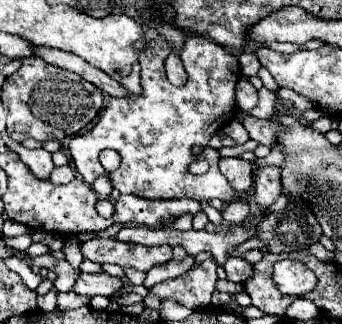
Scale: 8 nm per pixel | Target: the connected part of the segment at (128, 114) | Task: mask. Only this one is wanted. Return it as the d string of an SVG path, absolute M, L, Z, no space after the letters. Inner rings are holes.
M156 38L150 44L152 46L140 54L144 92L140 96L132 96L132 100L110 98L110 104L104 106L98 122L72 138L70 152L78 176L86 184L94 184L102 178L104 168L98 154L112 148L122 154L122 164L110 172L108 178L112 188L120 194L132 194L146 200L238 200L238 192L232 190L230 182L218 170L220 150L208 146L212 134L230 122L236 112L234 86L240 76L238 58L208 38L188 38L180 52L188 80L184 86L176 88L168 82L164 72L164 60L172 52L172 46L164 38ZM194 146L200 146L200 154L194 152ZM200 156L208 162L209 170L201 176L194 176L188 172L188 166Z

